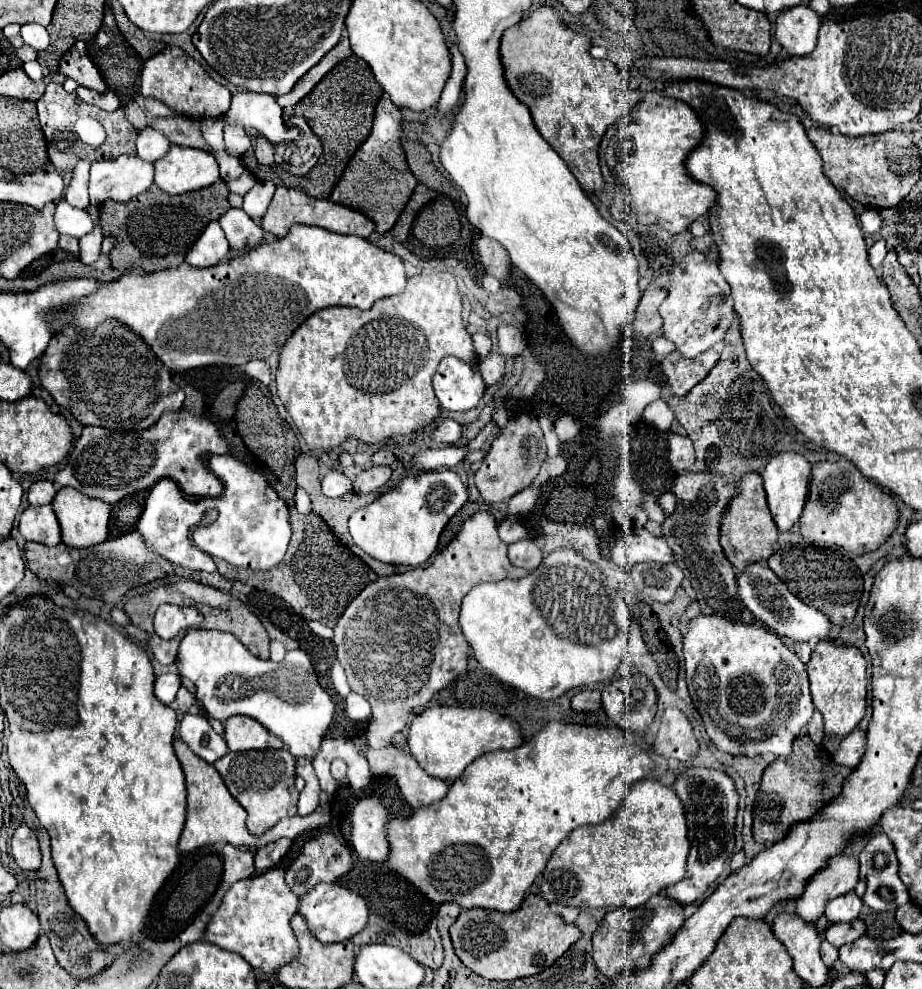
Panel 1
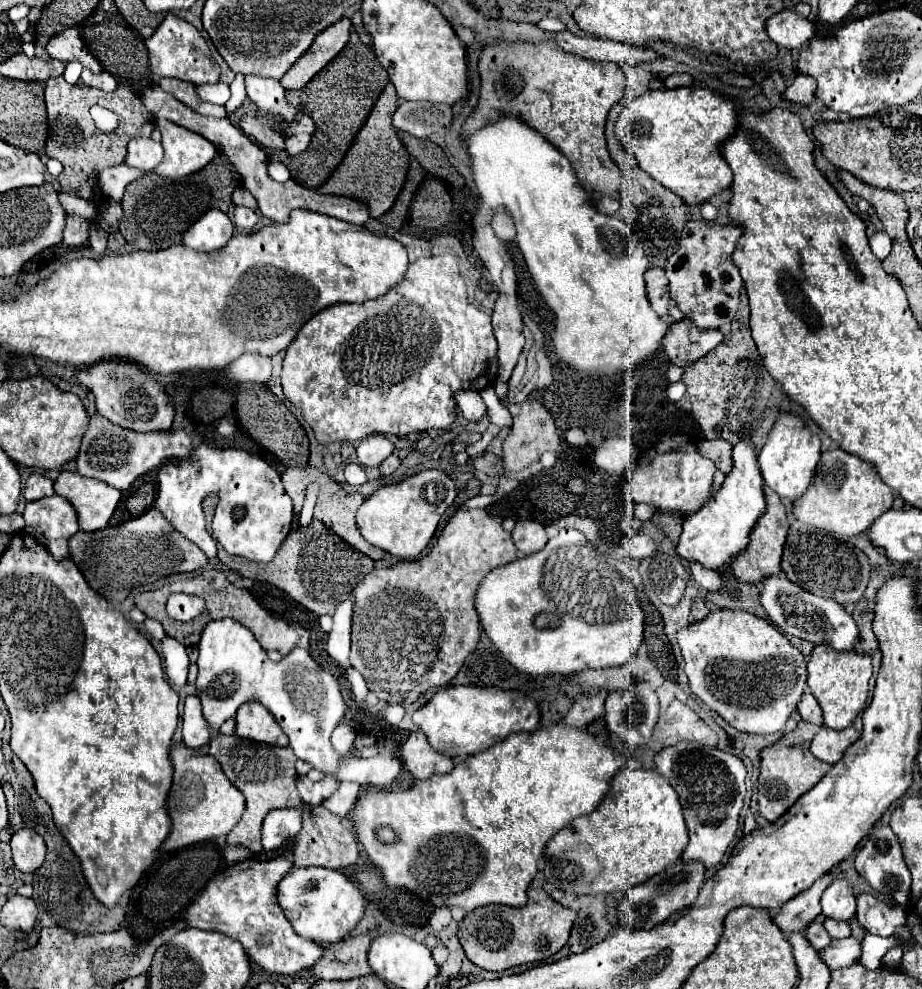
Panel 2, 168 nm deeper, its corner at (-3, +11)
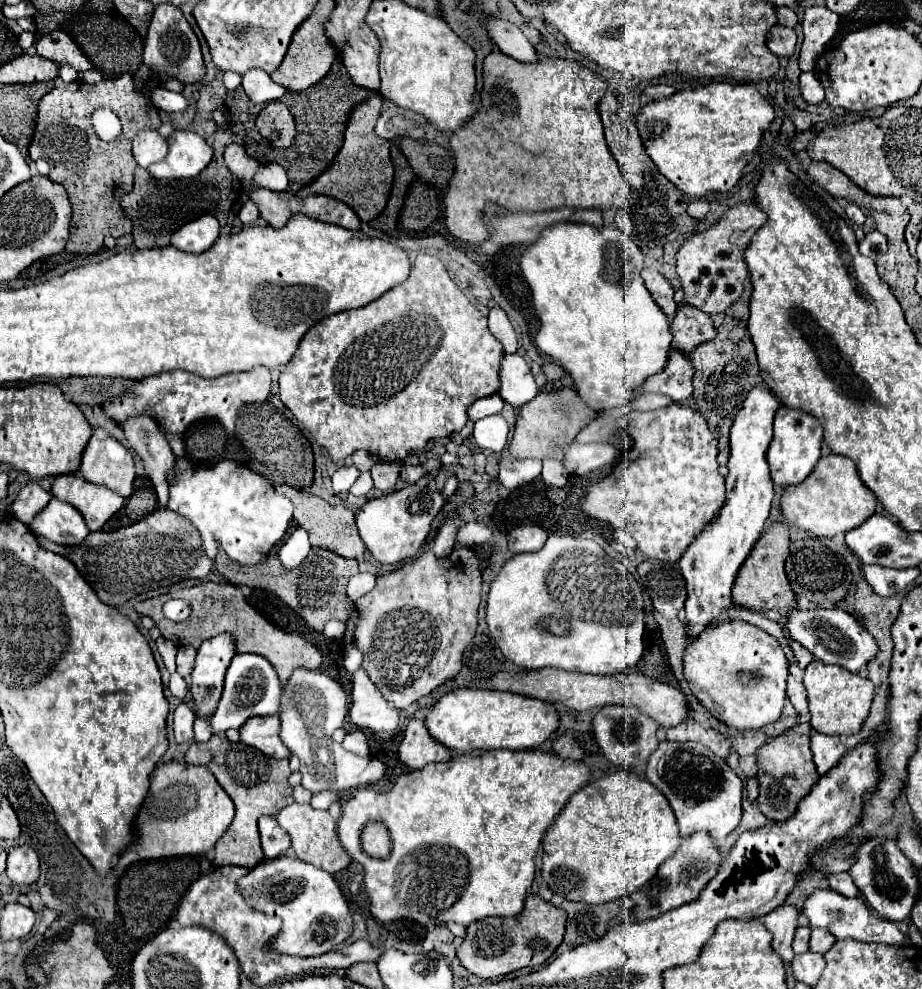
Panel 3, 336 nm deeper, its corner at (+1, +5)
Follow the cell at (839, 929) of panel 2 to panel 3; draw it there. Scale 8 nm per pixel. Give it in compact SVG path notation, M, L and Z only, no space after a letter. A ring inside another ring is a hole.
M812 929L810 951L826 953L834 943L836 943L836 937L832 937L832 933L828 933L828 931L824 931L824 929Z

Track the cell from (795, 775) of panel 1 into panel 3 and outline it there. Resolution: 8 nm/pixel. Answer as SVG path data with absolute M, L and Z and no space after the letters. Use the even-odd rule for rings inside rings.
M800 723L782 733L780 737L772 739L764 747L756 751L758 755L758 781L760 781L760 797L756 801L758 809L770 819L770 821L784 821L788 819L796 807L798 801L810 793L812 785L820 779L816 765L812 761L810 751L810 723Z

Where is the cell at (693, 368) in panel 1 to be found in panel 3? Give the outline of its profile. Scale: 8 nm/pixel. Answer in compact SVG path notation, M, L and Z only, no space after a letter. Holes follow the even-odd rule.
M682 305L682 309L676 311L670 331L674 335L672 347L680 349L682 353L692 353L698 345L712 341L718 335L712 319L700 309L692 309L688 305Z

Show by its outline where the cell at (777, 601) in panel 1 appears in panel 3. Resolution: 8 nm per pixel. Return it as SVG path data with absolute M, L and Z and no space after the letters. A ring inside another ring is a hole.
M794 609L788 613L788 621L784 625L784 631L804 645L816 659L828 663L828 665L840 665L852 673L858 673L862 665L874 659L878 647L876 641L870 637L870 633L844 609Z

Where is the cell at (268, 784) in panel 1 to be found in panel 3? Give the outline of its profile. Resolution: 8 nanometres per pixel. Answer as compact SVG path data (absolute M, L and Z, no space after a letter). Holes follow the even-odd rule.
M214 735L208 743L192 743L186 753L186 763L208 767L236 805L232 825L216 843L216 865L240 865L248 869L258 865L264 859L258 837L258 817L276 815L280 809L288 807L288 803L294 803L292 787L288 787L288 759L270 759L240 741L232 743L224 735Z

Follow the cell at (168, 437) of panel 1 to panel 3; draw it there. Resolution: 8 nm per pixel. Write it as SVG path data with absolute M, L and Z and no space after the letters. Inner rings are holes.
M96 427L82 453L78 475L128 497L136 477L134 455L102 427Z

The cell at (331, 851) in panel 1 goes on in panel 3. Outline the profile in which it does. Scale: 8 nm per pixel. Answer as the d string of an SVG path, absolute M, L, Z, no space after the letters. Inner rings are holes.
M292 803L288 807L284 807L278 815L276 815L280 827L284 831L288 831L288 835L292 837L292 849L296 851L296 857L304 863L312 863L328 873L338 873L342 869L348 867L350 863L350 855L346 853L346 849L340 845L338 841L338 833L336 833L336 823L334 819L328 815L328 811L320 811L314 809L312 805L300 805L300 803Z

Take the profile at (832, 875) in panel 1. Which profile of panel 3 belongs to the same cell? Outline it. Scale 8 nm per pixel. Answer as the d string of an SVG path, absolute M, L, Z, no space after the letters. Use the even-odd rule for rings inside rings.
M784 903L782 907L778 907L776 911L768 913L764 917L764 925L768 927L768 931L772 931L774 935L774 943L772 947L776 949L776 953L782 957L782 961L788 965L794 957L792 951L792 937L796 933L798 927L798 917L802 915L802 909L796 905L788 905Z

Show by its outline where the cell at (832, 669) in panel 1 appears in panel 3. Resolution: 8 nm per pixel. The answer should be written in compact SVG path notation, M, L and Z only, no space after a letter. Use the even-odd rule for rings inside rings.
M814 659L804 671L804 687L808 693L812 727L824 735L854 735L860 731L862 721L868 717L874 685L858 673L848 673L840 667L826 665Z

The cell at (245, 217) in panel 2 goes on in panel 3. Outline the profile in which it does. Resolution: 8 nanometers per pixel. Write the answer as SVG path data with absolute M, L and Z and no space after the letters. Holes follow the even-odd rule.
M248 201L242 205L242 209L240 209L240 213L238 213L238 219L240 219L244 225L252 225L258 217L260 217L260 213L258 213L256 205L254 205L254 203L248 203Z

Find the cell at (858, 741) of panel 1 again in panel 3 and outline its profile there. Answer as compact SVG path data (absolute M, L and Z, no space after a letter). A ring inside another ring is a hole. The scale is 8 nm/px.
M812 731L810 749L814 753L814 763L816 763L816 769L820 775L824 775L832 767L836 767L838 761L842 759L842 755L846 753L846 745L842 743L840 737L822 735L818 731Z

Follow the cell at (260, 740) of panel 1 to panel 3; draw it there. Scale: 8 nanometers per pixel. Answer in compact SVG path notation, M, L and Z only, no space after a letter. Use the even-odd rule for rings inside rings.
M278 715L252 717L240 727L240 741L276 759L290 757L288 747L278 737L278 729L280 729Z

